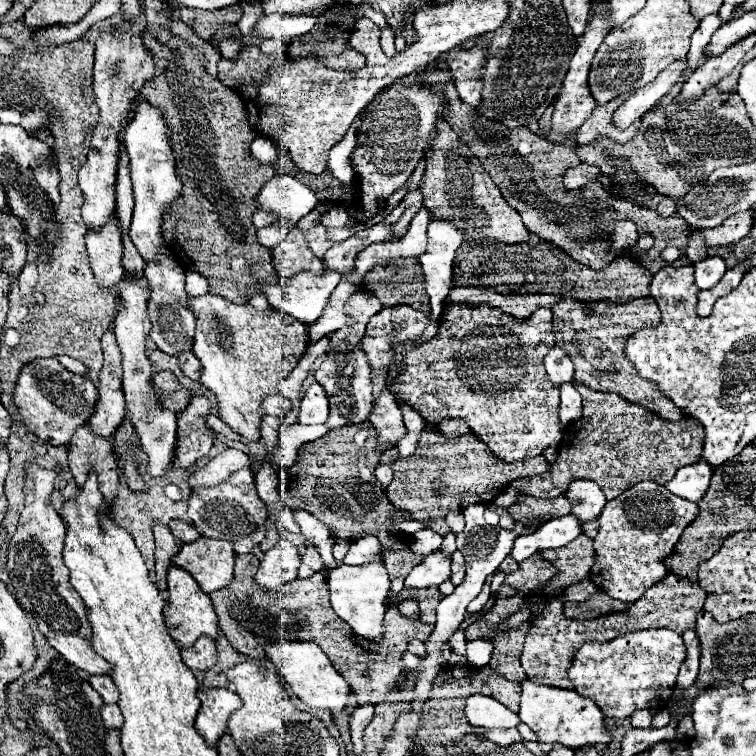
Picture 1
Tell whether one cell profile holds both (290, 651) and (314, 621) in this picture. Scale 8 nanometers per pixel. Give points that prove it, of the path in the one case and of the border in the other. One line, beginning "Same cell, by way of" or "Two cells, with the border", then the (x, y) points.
Two cells, with the border (266, 658), (265, 647), (268, 644), (277, 642), (279, 639), (288, 639), (315, 642), (326, 653), (326, 656), (332, 663)

